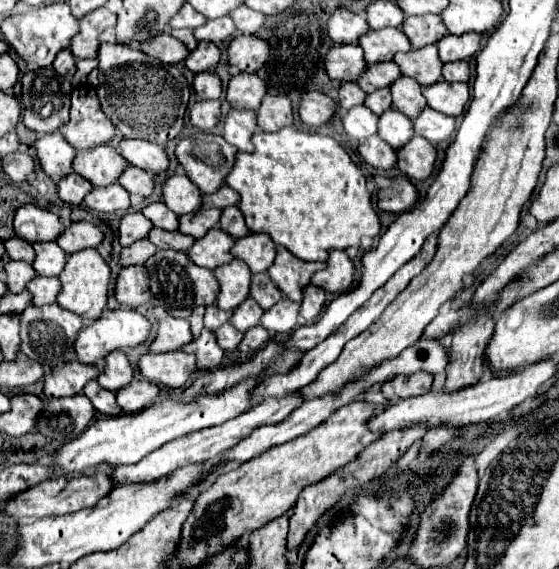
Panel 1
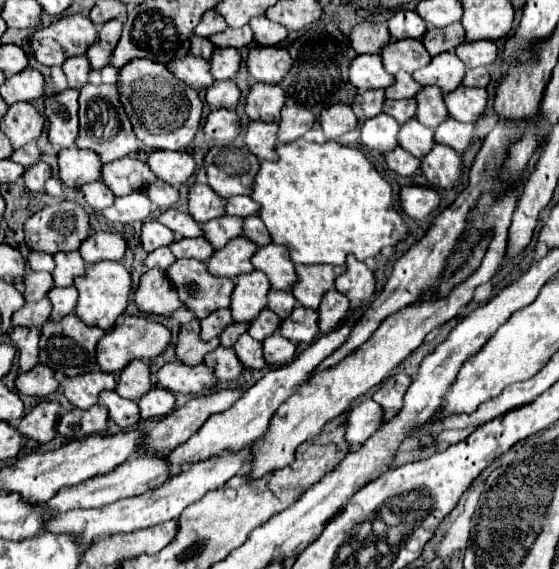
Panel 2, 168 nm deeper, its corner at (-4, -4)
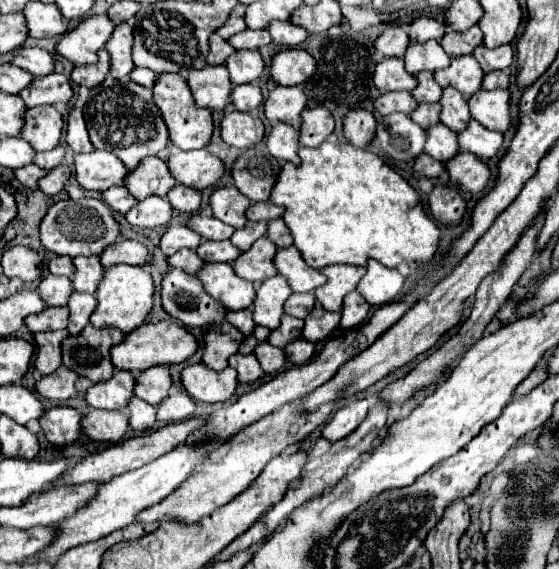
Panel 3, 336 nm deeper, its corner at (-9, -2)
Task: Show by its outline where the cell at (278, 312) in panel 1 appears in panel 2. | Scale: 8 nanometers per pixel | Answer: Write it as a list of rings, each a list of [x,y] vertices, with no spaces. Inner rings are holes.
[[[296,305],[288,319],[282,319],[280,335],[294,343],[310,343],[318,333],[318,313]]]

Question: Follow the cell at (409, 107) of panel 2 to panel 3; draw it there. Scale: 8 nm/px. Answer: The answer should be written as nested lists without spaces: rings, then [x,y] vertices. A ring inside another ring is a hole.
[[[419,105],[419,109],[415,109],[415,113],[411,113],[411,119],[417,121],[423,129],[427,129],[429,125],[439,123],[439,113],[441,113],[441,105]]]

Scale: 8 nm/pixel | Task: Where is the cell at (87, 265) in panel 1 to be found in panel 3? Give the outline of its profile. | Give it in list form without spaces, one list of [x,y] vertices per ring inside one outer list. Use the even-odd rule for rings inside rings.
[[[115,265],[115,269],[107,269],[107,277],[103,277],[103,285],[99,285],[99,293],[97,293],[99,305],[91,315],[91,325],[117,327],[123,333],[131,333],[133,329],[141,327],[147,315],[151,313],[153,295],[155,295],[155,285],[149,271],[145,271],[145,267]]]

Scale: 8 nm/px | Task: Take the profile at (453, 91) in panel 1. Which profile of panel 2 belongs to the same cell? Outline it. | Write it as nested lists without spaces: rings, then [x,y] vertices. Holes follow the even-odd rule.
[[[460,85],[456,91],[444,95],[444,103],[450,117],[462,123],[474,123],[486,107],[486,89]]]

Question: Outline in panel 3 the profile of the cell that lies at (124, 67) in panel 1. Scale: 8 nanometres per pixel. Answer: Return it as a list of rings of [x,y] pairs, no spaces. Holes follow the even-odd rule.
[[[165,73],[157,79],[155,87],[153,87],[153,97],[155,97],[155,105],[159,105],[163,119],[167,121],[167,129],[171,133],[171,143],[183,151],[189,149],[203,149],[209,145],[209,139],[213,135],[213,117],[211,111],[207,109],[199,109],[195,105],[195,99],[191,95],[191,89],[187,85],[187,81],[179,75],[179,73]]]

